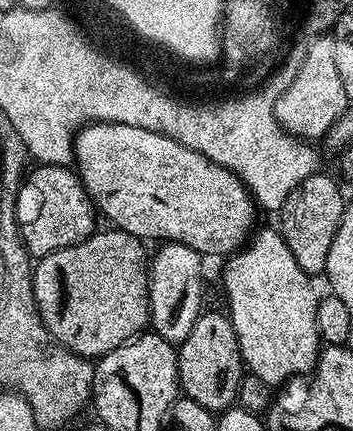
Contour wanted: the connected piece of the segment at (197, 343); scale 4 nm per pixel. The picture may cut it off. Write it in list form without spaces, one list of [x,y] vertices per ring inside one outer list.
[[[203,312],[196,319],[196,327],[176,349],[178,355],[178,383],[181,392],[200,407],[215,415],[231,408],[238,400],[244,376],[242,352],[236,339],[234,325],[225,312]]]

